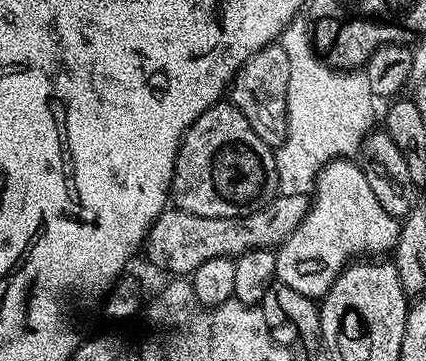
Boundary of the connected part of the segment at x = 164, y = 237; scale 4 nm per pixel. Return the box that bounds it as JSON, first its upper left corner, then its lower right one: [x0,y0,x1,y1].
[143,194,310,277]

